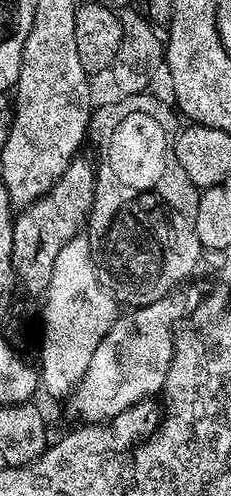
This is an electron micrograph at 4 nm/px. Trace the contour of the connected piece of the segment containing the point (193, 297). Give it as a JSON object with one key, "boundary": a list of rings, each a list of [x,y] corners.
{"boundary":[[[184,289],[168,293],[150,305],[130,308],[118,316],[116,323],[95,347],[87,363],[87,371],[83,371],[81,381],[67,398],[69,409],[78,417],[78,422],[112,421],[119,411],[127,411],[127,407],[164,390],[173,358],[175,334],[203,300],[202,294],[197,294],[193,289]]]}

